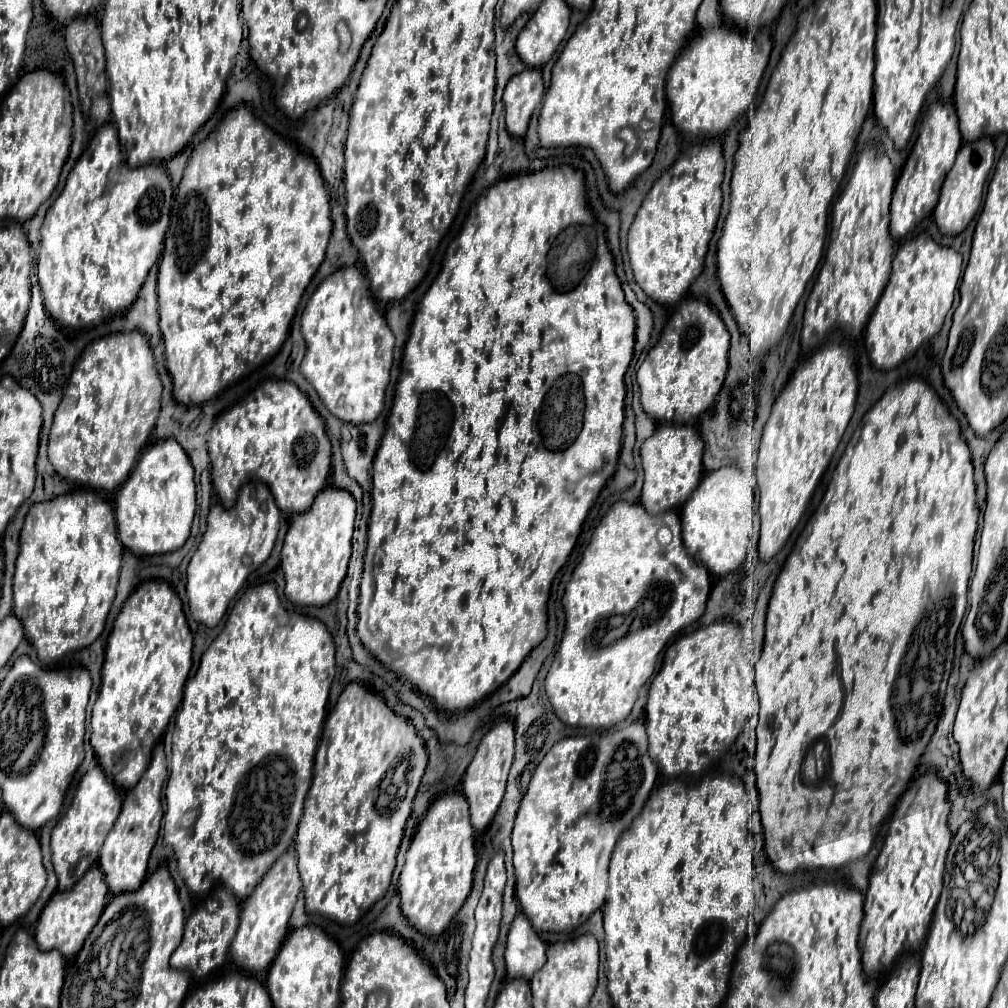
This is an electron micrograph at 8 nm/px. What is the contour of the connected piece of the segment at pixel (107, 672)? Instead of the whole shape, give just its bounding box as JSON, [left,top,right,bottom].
[90,580,192,790]

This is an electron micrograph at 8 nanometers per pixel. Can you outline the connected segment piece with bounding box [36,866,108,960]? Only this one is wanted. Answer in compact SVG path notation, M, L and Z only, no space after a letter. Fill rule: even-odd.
M92 866L84 878L66 892L56 892L50 902L44 906L38 924L36 924L36 944L40 950L60 950L64 958L74 958L80 952L80 946L96 926L104 904L108 904L108 886L104 882L104 874L98 866Z

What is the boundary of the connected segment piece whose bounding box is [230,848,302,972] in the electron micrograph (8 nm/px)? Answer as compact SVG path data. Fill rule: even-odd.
M290 848L284 856L276 860L276 864L264 874L262 882L250 894L246 902L242 902L240 912L240 926L232 940L230 954L238 968L248 972L262 972L272 964L272 958L278 954L284 938L288 936L288 920L294 910L298 892L302 888L298 866L296 866L296 852Z

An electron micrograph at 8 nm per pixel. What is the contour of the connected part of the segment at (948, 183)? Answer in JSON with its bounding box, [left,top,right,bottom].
[934,138,994,236]

